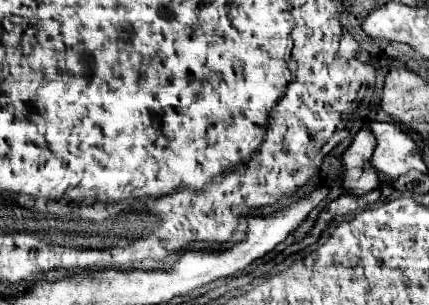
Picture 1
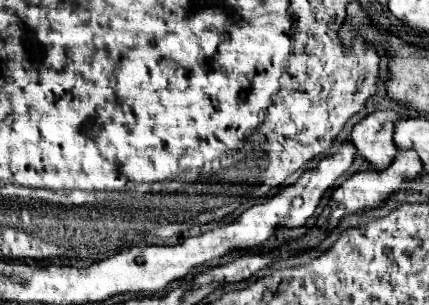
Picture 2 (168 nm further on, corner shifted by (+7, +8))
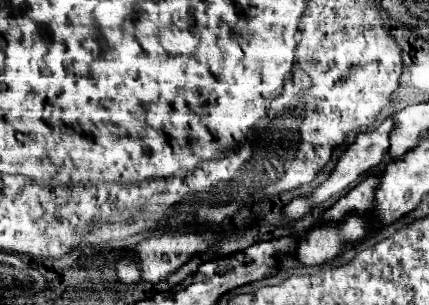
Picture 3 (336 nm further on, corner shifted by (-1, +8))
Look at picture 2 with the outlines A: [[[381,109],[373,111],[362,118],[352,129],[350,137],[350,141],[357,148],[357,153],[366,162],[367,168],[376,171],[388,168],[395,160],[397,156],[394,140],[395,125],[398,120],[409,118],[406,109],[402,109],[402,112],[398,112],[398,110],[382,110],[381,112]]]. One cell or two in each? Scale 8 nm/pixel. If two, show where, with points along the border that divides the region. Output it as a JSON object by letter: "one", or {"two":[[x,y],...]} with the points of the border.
{"A":"one"}

